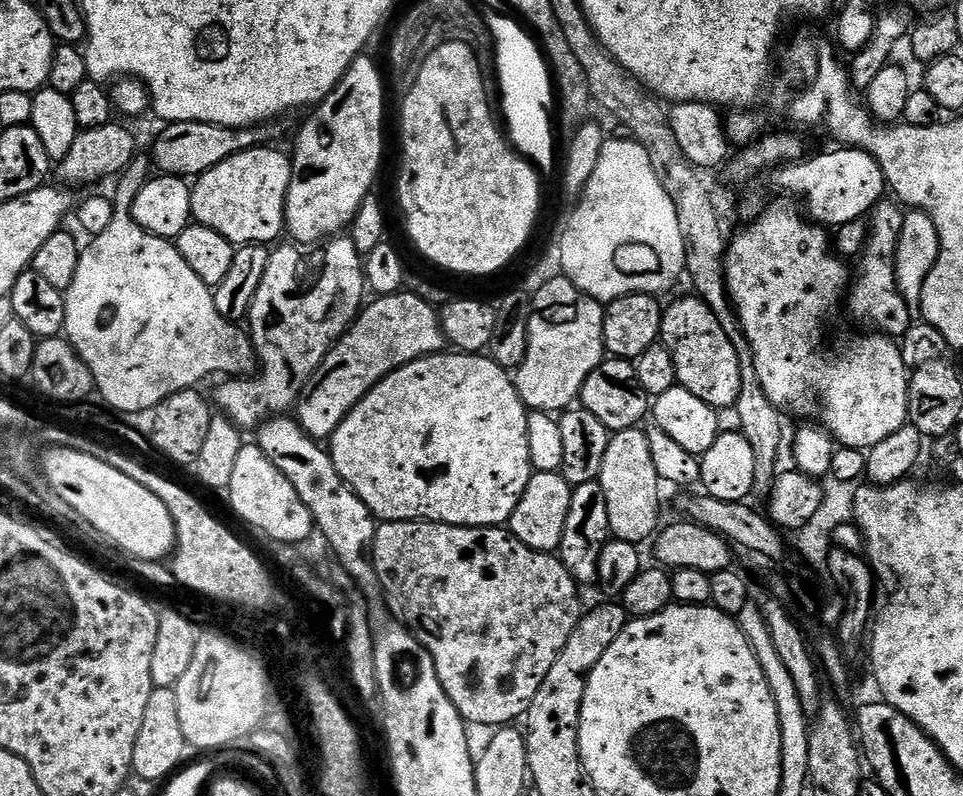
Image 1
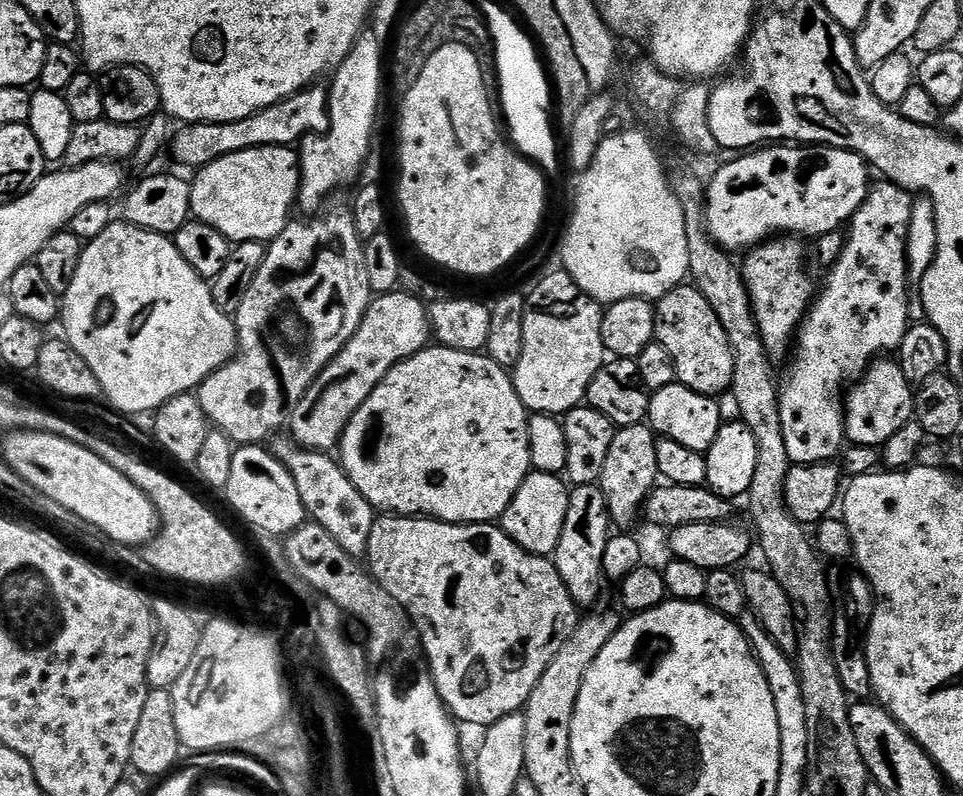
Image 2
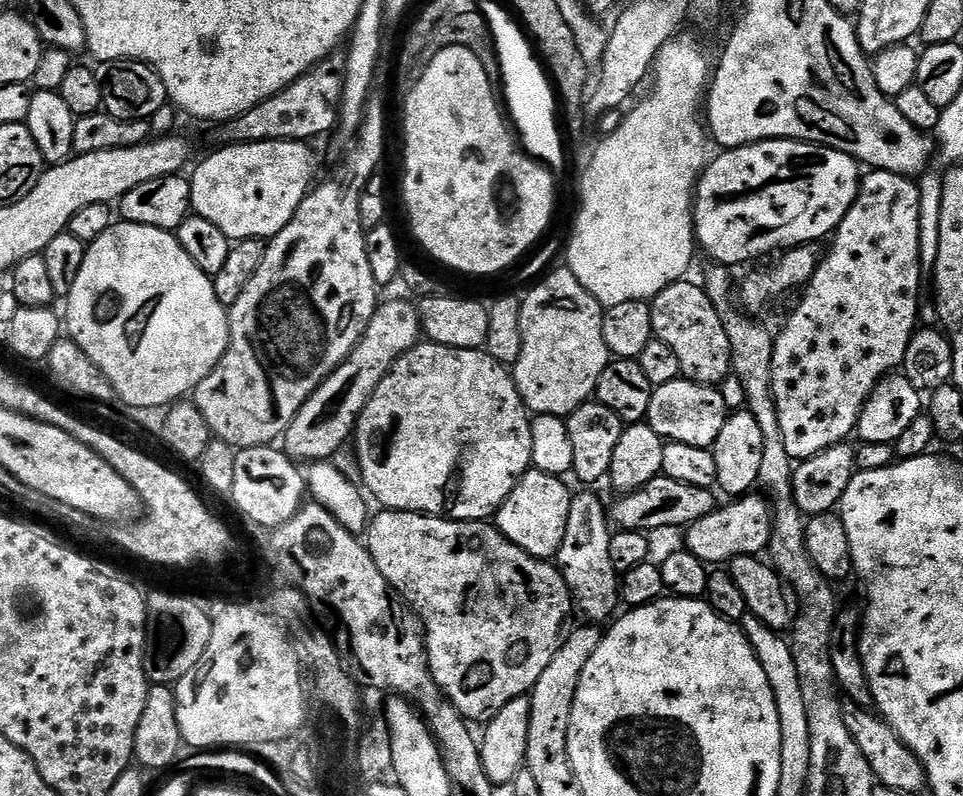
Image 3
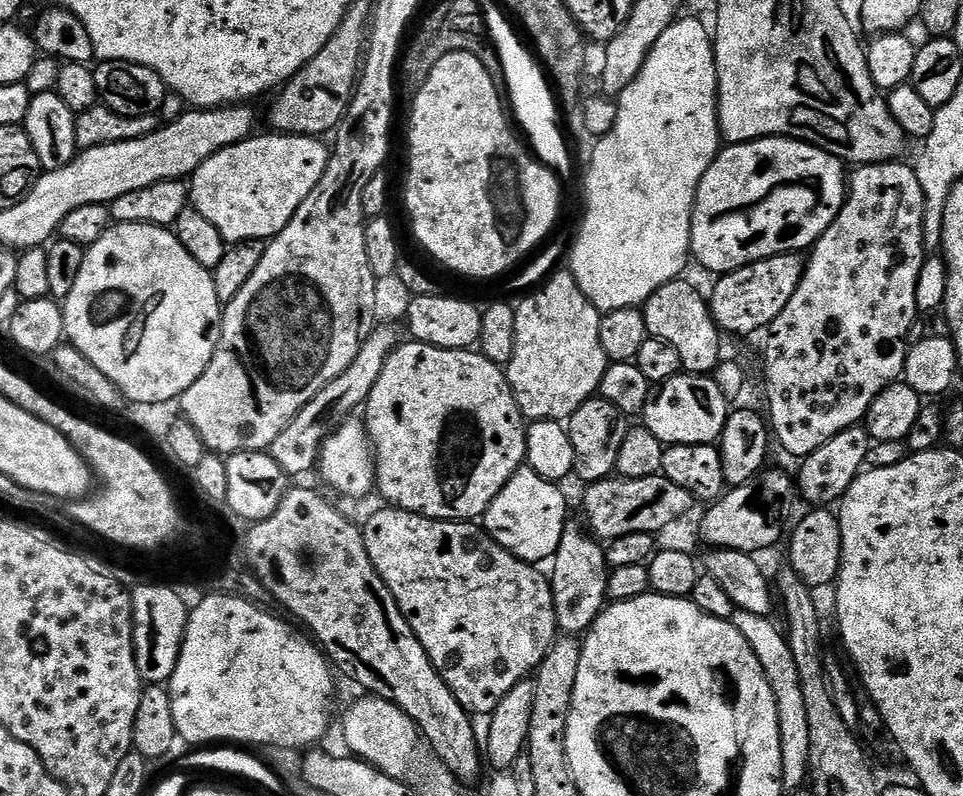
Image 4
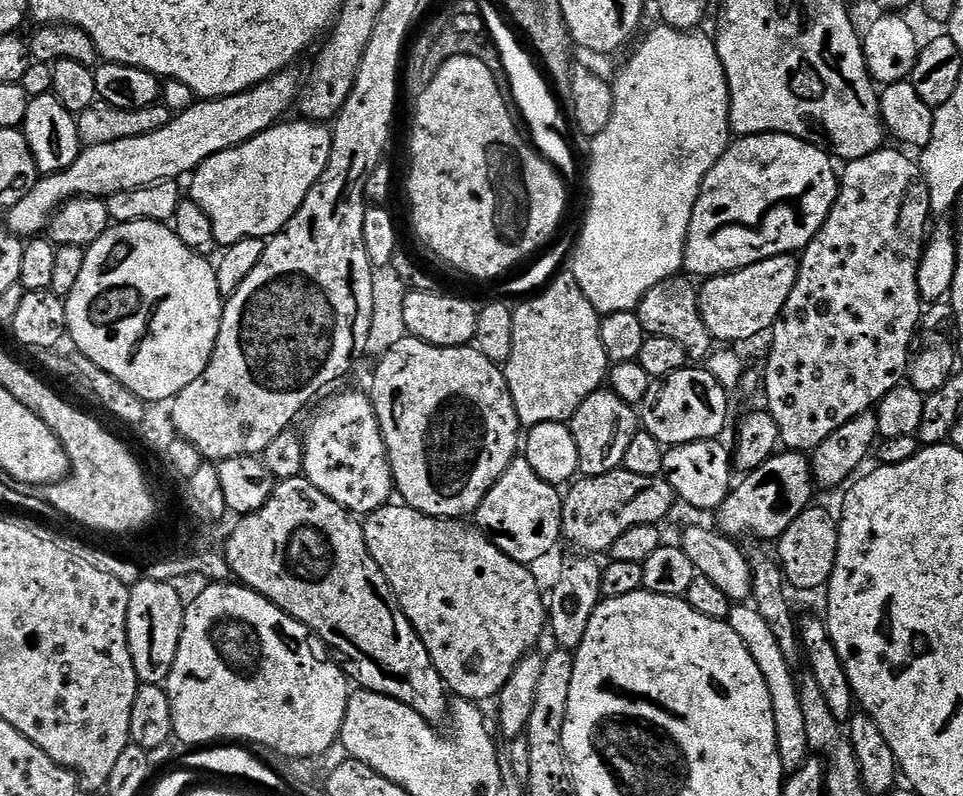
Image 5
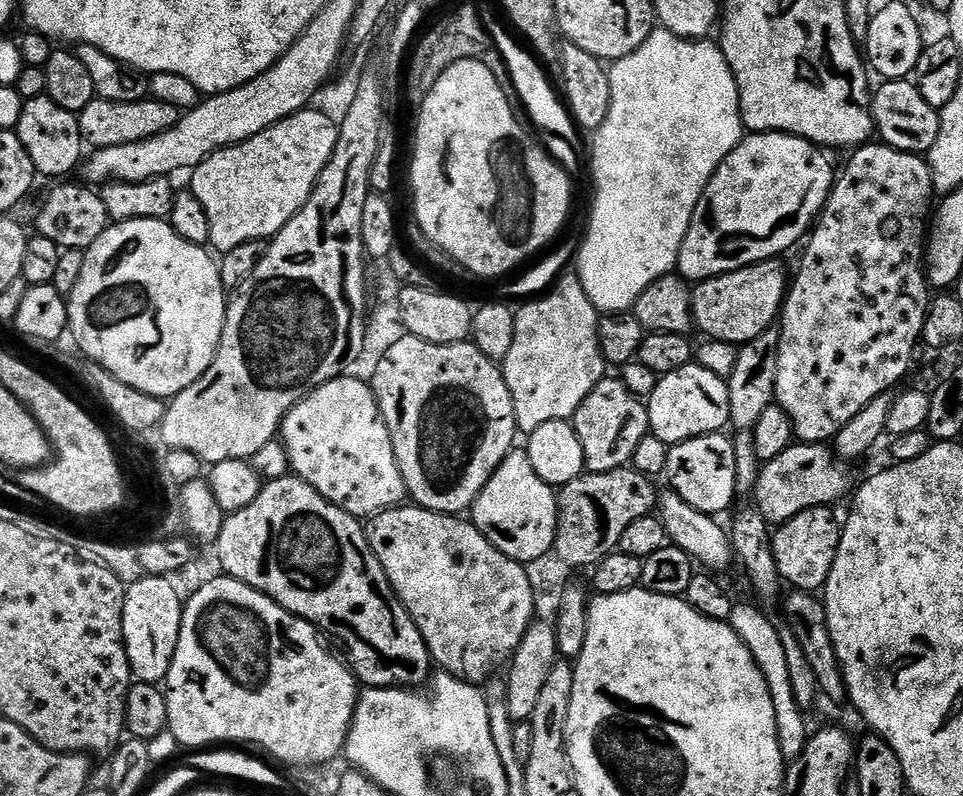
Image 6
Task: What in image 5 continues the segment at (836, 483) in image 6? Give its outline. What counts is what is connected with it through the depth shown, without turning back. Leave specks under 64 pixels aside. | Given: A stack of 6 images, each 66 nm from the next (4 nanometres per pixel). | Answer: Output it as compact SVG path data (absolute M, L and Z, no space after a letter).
M787 450L777 451L775 456L771 456L762 466L758 466L753 472L747 473L743 477L744 481L737 483L729 492L727 498L722 502L718 510L720 516L719 531L724 535L733 538L741 538L747 532L753 532L760 540L779 541L780 535L813 503L812 488L814 481L812 479L812 465L809 457L802 452L790 452Z

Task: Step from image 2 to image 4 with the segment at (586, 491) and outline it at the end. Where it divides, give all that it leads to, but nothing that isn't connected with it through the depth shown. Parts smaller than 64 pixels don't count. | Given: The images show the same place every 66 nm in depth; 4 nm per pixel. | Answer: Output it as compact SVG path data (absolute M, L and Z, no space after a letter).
M570 522L565 526L562 542L550 564L552 567L550 583L556 607L556 624L563 635L574 637L587 633L609 603L608 573L610 569L608 560L604 557L605 545L581 525L580 528L576 522Z

